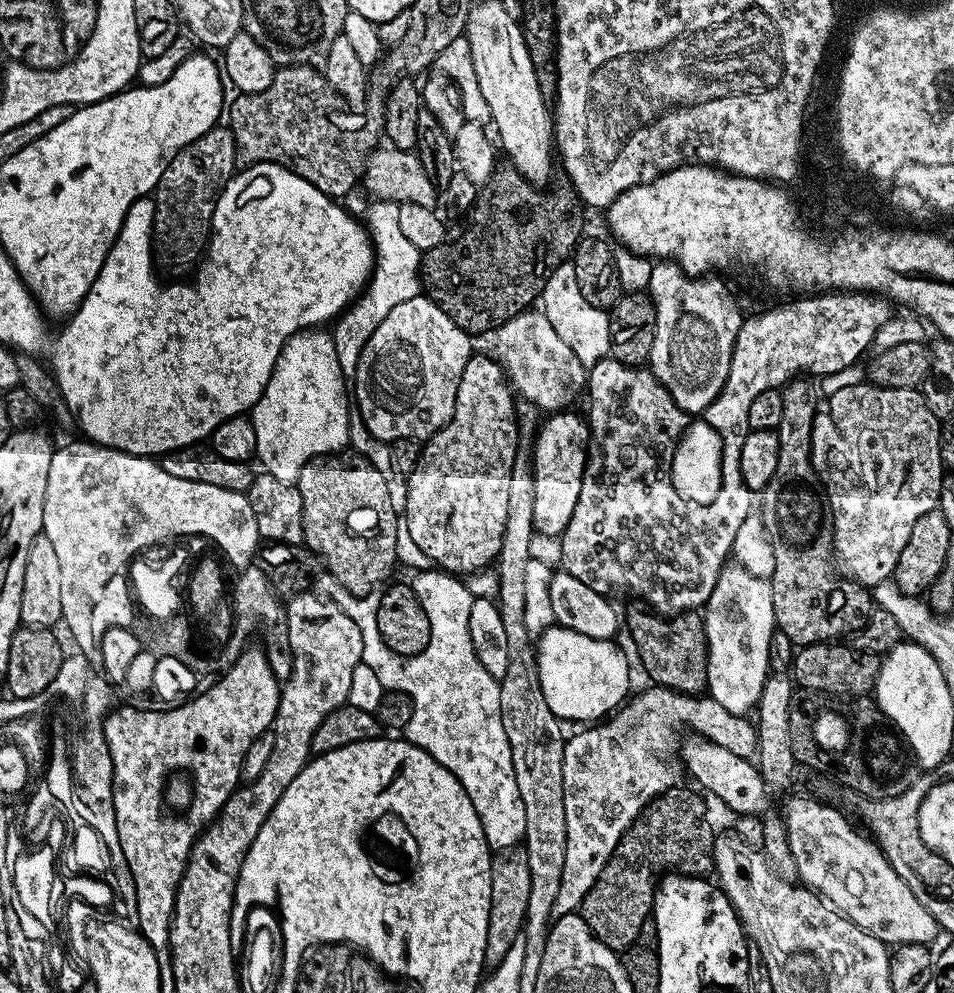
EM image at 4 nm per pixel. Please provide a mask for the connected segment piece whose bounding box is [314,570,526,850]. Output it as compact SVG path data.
M327 570L321 571L314 588L354 618L358 630L362 630L362 662L378 674L378 682L382 682L384 689L401 692L412 699L414 714L406 729L408 743L429 752L458 778L470 802L474 802L489 849L512 850L524 839L526 810L514 778L510 742L506 742L506 730L502 730L500 681L491 676L482 662L478 662L478 654L474 654L474 642L470 640L470 606L474 592L460 581L463 579L459 575L431 571L414 580L422 610L426 610L426 618L430 618L428 644L417 656L399 656L385 649L378 634L375 595L361 598L346 590Z

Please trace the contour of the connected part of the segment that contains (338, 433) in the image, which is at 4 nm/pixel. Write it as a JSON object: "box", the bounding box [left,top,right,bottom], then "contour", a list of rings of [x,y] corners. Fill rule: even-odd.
{"box":[250,330,350,484],"contour":[[[305,330],[303,332],[294,333],[287,342],[282,346],[282,350],[276,359],[274,370],[270,374],[270,382],[266,382],[264,393],[258,398],[258,402],[250,410],[250,419],[254,426],[254,434],[256,435],[256,456],[261,460],[263,471],[268,472],[274,478],[278,478],[287,484],[296,484],[300,478],[300,472],[305,466],[314,459],[329,454],[336,454],[341,451],[342,446],[345,447],[349,443],[348,437],[348,411],[350,409],[350,388],[345,384],[342,378],[342,366],[338,366],[338,350],[334,350],[334,342],[331,335],[324,330]]]}

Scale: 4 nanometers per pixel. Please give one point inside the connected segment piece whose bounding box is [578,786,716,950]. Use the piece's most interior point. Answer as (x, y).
(672, 831)

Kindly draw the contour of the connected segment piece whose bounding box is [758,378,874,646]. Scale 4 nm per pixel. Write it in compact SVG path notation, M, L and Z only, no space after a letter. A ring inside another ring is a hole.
M794 378L785 385L782 398L782 422L776 429L778 434L778 470L774 478L763 490L764 502L758 515L764 520L766 534L774 546L774 574L770 577L774 618L777 629L785 633L794 645L827 644L839 641L849 634L858 631L870 618L874 601L872 593L865 585L857 584L834 571L834 549L832 547L832 514L828 501L821 491L822 485L816 479L812 465L812 435L814 418L818 411L819 387L808 378Z

